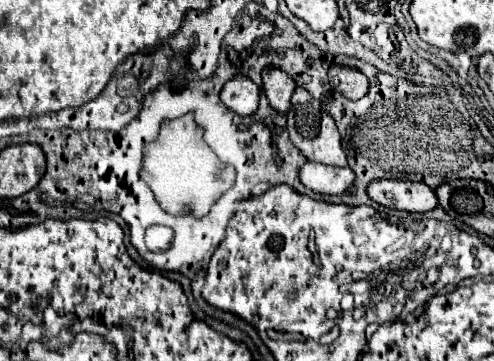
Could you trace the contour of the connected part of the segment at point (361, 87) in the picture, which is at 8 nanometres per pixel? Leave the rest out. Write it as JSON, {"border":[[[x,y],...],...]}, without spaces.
{"border":[[[332,66],[328,70],[328,78],[332,88],[350,100],[360,100],[368,94],[368,78],[356,68]]]}

